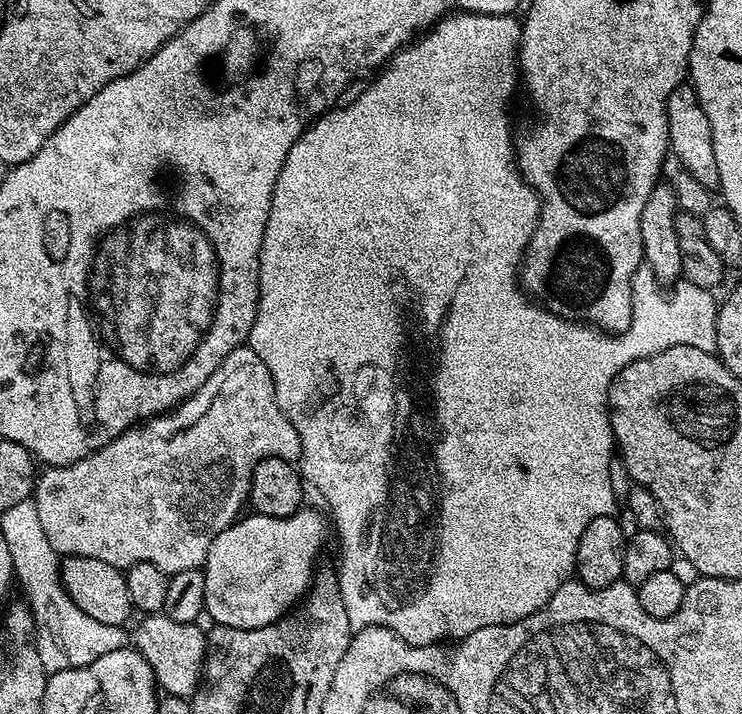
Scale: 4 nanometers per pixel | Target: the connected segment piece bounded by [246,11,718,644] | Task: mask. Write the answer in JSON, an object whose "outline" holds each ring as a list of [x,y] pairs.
{"outline":[[[455,11],[455,12],[453,12],[453,13],[451,13],[451,14],[449,14],[449,15],[447,15],[447,16],[445,16],[445,17],[444,17],[444,19],[443,19],[443,20],[438,20],[438,21],[436,21],[436,23],[435,23],[435,24],[433,24],[433,25],[432,25],[432,27],[431,27],[431,29],[430,29],[430,30],[428,30],[428,31],[425,31],[425,32],[424,32],[424,33],[423,33],[423,35],[421,35],[421,36],[420,36],[420,37],[419,37],[419,38],[416,38],[416,39],[413,39],[413,41],[412,41],[412,43],[411,43],[411,44],[409,44],[409,45],[407,45],[407,46],[405,46],[405,47],[403,47],[403,48],[401,48],[401,49],[400,49],[400,51],[399,51],[399,52],[397,52],[397,53],[396,53],[396,55],[395,55],[395,56],[393,56],[393,57],[392,57],[392,59],[391,59],[391,60],[389,60],[389,61],[388,61],[388,63],[387,63],[387,64],[385,64],[385,65],[384,65],[384,67],[383,67],[383,68],[381,68],[381,69],[380,69],[380,71],[379,71],[379,73],[378,73],[378,75],[377,75],[377,76],[376,76],[376,77],[375,77],[375,79],[373,79],[373,80],[372,80],[372,81],[371,81],[371,83],[369,83],[369,84],[368,84],[368,85],[367,85],[367,87],[365,87],[365,89],[364,89],[364,91],[363,91],[363,92],[361,92],[361,93],[360,93],[360,95],[359,95],[359,96],[357,96],[357,97],[356,97],[356,99],[355,99],[355,100],[350,100],[350,101],[347,101],[347,103],[345,103],[345,104],[344,104],[344,105],[343,105],[343,106],[337,106],[337,107],[335,107],[335,108],[333,108],[333,109],[331,109],[331,110],[329,110],[329,111],[327,111],[327,112],[325,112],[325,113],[324,113],[324,115],[322,115],[322,116],[318,116],[318,117],[316,117],[316,119],[315,119],[315,120],[313,120],[313,121],[311,121],[311,123],[309,123],[309,125],[308,125],[308,127],[307,127],[307,128],[305,128],[305,129],[304,129],[304,133],[302,133],[302,135],[301,135],[301,136],[299,136],[299,138],[297,138],[297,139],[296,139],[296,141],[295,141],[295,142],[294,142],[294,146],[290,146],[290,154],[289,154],[289,155],[288,155],[288,157],[287,157],[287,158],[286,158],[286,162],[285,162],[285,163],[284,163],[284,165],[283,165],[283,166],[282,166],[282,170],[281,170],[281,171],[280,171],[280,173],[279,173],[279,174],[278,174],[278,178],[277,178],[277,179],[276,179],[276,185],[275,185],[275,186],[274,186],[274,194],[273,194],[273,195],[272,195],[272,205],[271,205],[271,206],[270,206],[270,218],[269,218],[269,219],[268,219],[268,221],[267,221],[267,222],[266,222],[266,230],[265,230],[265,231],[264,231],[264,233],[263,233],[263,234],[264,234],[264,241],[263,241],[263,242],[262,242],[262,246],[261,246],[261,247],[260,247],[260,301],[259,301],[259,302],[258,302],[258,306],[257,306],[257,307],[256,307],[256,317],[255,317],[255,318],[254,318],[254,326],[253,326],[253,327],[252,327],[252,329],[251,329],[251,330],[250,330],[250,334],[249,334],[249,335],[248,335],[248,339],[247,339],[247,341],[246,341],[246,344],[247,344],[247,347],[249,347],[249,348],[252,348],[252,349],[253,349],[253,350],[254,350],[254,354],[258,354],[258,358],[262,358],[262,362],[266,362],[266,370],[268,370],[268,371],[269,371],[269,372],[270,372],[270,378],[271,378],[271,379],[272,379],[272,382],[273,382],[273,384],[274,384],[274,394],[275,394],[275,395],[276,395],[276,401],[277,401],[277,402],[278,402],[278,406],[279,406],[279,407],[280,407],[280,409],[281,409],[281,410],[282,410],[282,414],[286,414],[286,418],[287,418],[287,419],[288,419],[288,421],[289,421],[289,422],[290,422],[290,423],[291,423],[291,424],[292,424],[292,425],[293,425],[293,426],[294,426],[294,430],[298,430],[298,438],[299,438],[299,439],[300,439],[300,441],[301,441],[301,442],[302,442],[302,450],[301,450],[301,451],[300,451],[300,458],[299,458],[299,461],[298,461],[298,471],[299,471],[299,473],[300,473],[300,475],[301,475],[301,477],[303,477],[303,479],[304,479],[304,480],[305,480],[305,481],[307,481],[307,483],[308,483],[308,484],[309,484],[309,485],[311,485],[311,487],[312,487],[312,484],[313,484],[313,486],[314,486],[314,487],[316,487],[316,488],[317,488],[317,490],[318,490],[318,491],[320,491],[320,496],[321,496],[321,498],[322,498],[322,499],[324,499],[324,500],[325,500],[325,502],[326,502],[326,503],[328,503],[328,504],[329,504],[329,506],[330,506],[330,507],[332,507],[332,516],[333,516],[333,517],[332,517],[332,516],[331,516],[331,519],[332,519],[332,520],[333,520],[333,521],[334,521],[334,532],[335,532],[335,535],[336,535],[336,532],[337,532],[337,534],[338,534],[338,535],[340,535],[340,544],[341,544],[341,548],[340,548],[340,568],[339,568],[339,567],[338,567],[338,572],[339,572],[339,575],[340,575],[340,576],[341,576],[341,577],[344,577],[344,578],[347,578],[347,576],[384,576],[384,600],[352,600],[352,598],[348,598],[348,599],[345,599],[345,601],[344,601],[344,605],[345,605],[345,606],[346,606],[346,618],[350,618],[350,626],[351,626],[351,627],[352,627],[352,628],[353,628],[353,629],[354,629],[354,630],[359,630],[359,629],[362,629],[362,628],[389,628],[389,629],[390,629],[390,630],[391,630],[391,632],[392,632],[392,635],[393,635],[393,637],[395,637],[395,639],[397,639],[397,640],[407,640],[407,641],[409,641],[409,642],[427,642],[427,643],[429,643],[429,644],[438,644],[438,643],[441,643],[441,642],[455,642],[455,641],[457,641],[457,640],[462,640],[462,639],[464,639],[464,637],[466,637],[466,636],[469,636],[469,635],[470,635],[470,634],[474,634],[474,630],[482,630],[482,626],[494,626],[494,625],[495,625],[495,624],[513,624],[513,623],[514,623],[514,622],[518,622],[518,621],[519,621],[519,620],[521,620],[521,619],[522,619],[522,618],[526,618],[526,617],[527,617],[527,616],[529,616],[529,615],[530,615],[530,614],[534,614],[534,613],[535,613],[535,612],[537,612],[537,611],[538,611],[538,609],[539,609],[539,608],[540,608],[540,607],[541,607],[541,606],[542,606],[542,595],[541,595],[541,596],[540,596],[540,580],[539,580],[539,578],[538,578],[538,577],[536,577],[536,576],[560,576],[560,577],[559,577],[559,578],[568,578],[568,577],[571,577],[571,576],[572,576],[572,575],[573,575],[573,573],[575,573],[575,570],[576,570],[576,555],[577,555],[577,554],[578,554],[578,538],[582,538],[582,534],[583,534],[583,533],[584,533],[584,532],[585,532],[585,530],[586,530],[586,526],[590,526],[590,522],[594,522],[594,518],[598,518],[598,517],[599,517],[599,516],[610,516],[610,515],[613,515],[613,513],[615,513],[615,512],[616,512],[616,511],[617,511],[617,508],[616,508],[616,503],[618,503],[618,497],[617,497],[617,496],[616,496],[616,494],[615,494],[615,492],[614,492],[614,489],[613,489],[613,487],[612,487],[612,486],[611,486],[611,480],[610,480],[610,464],[611,464],[611,462],[612,462],[612,460],[613,460],[613,459],[614,459],[614,441],[613,441],[613,439],[612,439],[612,418],[611,418],[611,415],[610,415],[610,413],[609,413],[609,410],[608,410],[608,389],[609,389],[609,388],[611,388],[611,386],[612,386],[612,384],[613,384],[613,383],[614,383],[614,382],[615,382],[615,380],[616,380],[616,376],[617,376],[617,375],[618,375],[618,374],[619,374],[619,372],[621,372],[621,370],[623,370],[623,369],[624,369],[624,368],[625,368],[625,367],[626,367],[626,366],[628,366],[628,365],[629,365],[629,364],[630,364],[630,362],[634,362],[634,361],[635,361],[635,360],[641,360],[641,359],[642,359],[642,358],[646,358],[646,357],[647,357],[647,356],[653,356],[653,355],[654,355],[654,354],[658,354],[658,353],[659,353],[659,352],[661,352],[661,351],[662,351],[662,350],[670,350],[670,346],[682,346],[682,345],[683,345],[683,344],[685,344],[685,345],[686,345],[686,346],[694,346],[694,347],[695,347],[695,348],[697,348],[697,349],[698,349],[698,350],[706,350],[706,351],[707,351],[707,352],[711,352],[711,353],[715,353],[715,352],[716,352],[716,313],[717,313],[717,311],[718,311],[718,300],[715,300],[715,298],[714,298],[714,297],[712,297],[712,296],[715,296],[715,295],[713,295],[713,293],[712,293],[712,292],[711,292],[711,291],[709,291],[709,289],[707,289],[707,288],[699,288],[699,287],[698,287],[698,286],[694,286],[694,285],[693,285],[693,284],[690,284],[690,283],[687,283],[687,282],[677,282],[677,283],[675,283],[675,284],[673,284],[673,285],[671,285],[671,288],[670,288],[670,290],[665,290],[665,289],[664,289],[664,288],[663,288],[663,287],[662,287],[662,285],[661,285],[661,283],[660,283],[660,281],[659,281],[659,280],[657,280],[657,279],[656,279],[656,275],[654,275],[654,274],[653,274],[653,272],[651,272],[651,270],[650,270],[650,269],[648,269],[648,267],[646,267],[646,266],[642,266],[642,267],[640,267],[640,268],[639,268],[639,269],[638,269],[638,271],[636,271],[636,273],[635,273],[635,274],[634,274],[634,278],[633,278],[633,279],[632,279],[632,321],[631,321],[631,322],[630,322],[630,326],[629,326],[629,327],[628,327],[628,328],[627,328],[627,330],[625,330],[625,332],[617,332],[617,333],[615,333],[615,334],[609,334],[609,333],[607,333],[607,332],[602,332],[602,331],[600,331],[600,329],[599,329],[599,328],[593,328],[593,327],[591,327],[591,326],[589,326],[589,325],[587,325],[587,324],[581,324],[581,323],[579,323],[579,322],[573,322],[573,321],[571,321],[571,320],[564,320],[564,319],[563,319],[563,318],[561,318],[561,317],[560,317],[560,316],[555,316],[555,315],[554,315],[554,313],[552,313],[552,312],[548,312],[548,311],[546,311],[546,310],[545,310],[545,308],[541,308],[541,307],[540,307],[540,305],[539,305],[539,304],[537,304],[537,303],[535,303],[535,302],[533,302],[533,301],[532,301],[532,300],[531,300],[531,299],[529,299],[529,297],[528,297],[528,296],[527,296],[527,295],[526,295],[526,293],[525,293],[525,291],[524,291],[524,289],[523,289],[523,287],[521,287],[521,285],[520,285],[520,284],[519,284],[519,283],[518,283],[518,273],[519,273],[519,271],[520,271],[520,265],[521,265],[521,263],[522,263],[522,261],[523,261],[523,258],[524,258],[524,252],[525,252],[525,250],[527,250],[527,248],[528,248],[528,239],[530,239],[530,237],[531,237],[531,236],[532,236],[532,235],[533,235],[533,234],[534,234],[534,230],[535,230],[535,229],[536,229],[536,223],[537,223],[537,222],[538,222],[538,221],[540,221],[540,198],[539,198],[539,196],[537,196],[537,195],[536,195],[536,192],[535,192],[535,191],[534,191],[534,190],[533,190],[533,189],[532,189],[532,187],[531,187],[531,186],[529,186],[529,185],[528,185],[528,184],[527,184],[527,183],[526,183],[526,182],[525,182],[525,181],[524,181],[524,180],[523,180],[523,178],[522,178],[522,177],[521,177],[521,175],[520,175],[520,170],[519,170],[519,167],[518,167],[518,165],[517,165],[517,163],[516,163],[516,161],[515,161],[515,159],[514,159],[514,140],[513,140],[513,144],[512,144],[512,116],[511,116],[511,114],[510,114],[510,113],[508,113],[508,103],[510,103],[510,102],[511,102],[511,100],[512,100],[512,91],[514,91],[514,90],[515,90],[515,88],[518,88],[518,60],[517,60],[517,56],[518,56],[518,53],[519,53],[519,50],[520,50],[520,30],[521,30],[521,27],[522,27],[522,24],[521,24],[521,21],[520,21],[520,20],[519,20],[519,19],[517,19],[517,17],[516,17],[516,16],[515,16],[515,15],[512,15],[512,14],[509,14],[509,15],[506,15],[506,16],[487,16],[487,15],[486,15],[486,14],[478,14],[478,13],[477,13],[477,12],[458,12],[458,11]]]}

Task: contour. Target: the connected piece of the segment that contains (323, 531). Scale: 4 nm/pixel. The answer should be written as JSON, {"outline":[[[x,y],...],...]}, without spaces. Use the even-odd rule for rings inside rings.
{"outline":[[[301,507],[299,512],[282,518],[244,514],[226,530],[222,530],[218,538],[214,538],[202,569],[205,578],[203,611],[207,618],[209,616],[212,619],[213,625],[254,630],[288,615],[304,599],[308,589],[312,587],[314,573],[318,568],[316,555],[319,554],[328,532],[330,536],[329,521],[324,521],[314,509],[308,507]]]}

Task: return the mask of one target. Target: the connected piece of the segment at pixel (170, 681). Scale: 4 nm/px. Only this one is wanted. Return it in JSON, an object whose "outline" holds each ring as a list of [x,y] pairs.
{"outline":[[[148,614],[136,628],[136,643],[134,648],[144,656],[146,662],[153,668],[157,685],[169,696],[191,697],[202,683],[202,673],[206,661],[206,632],[200,629],[199,623],[182,624],[172,621],[165,614]]]}

